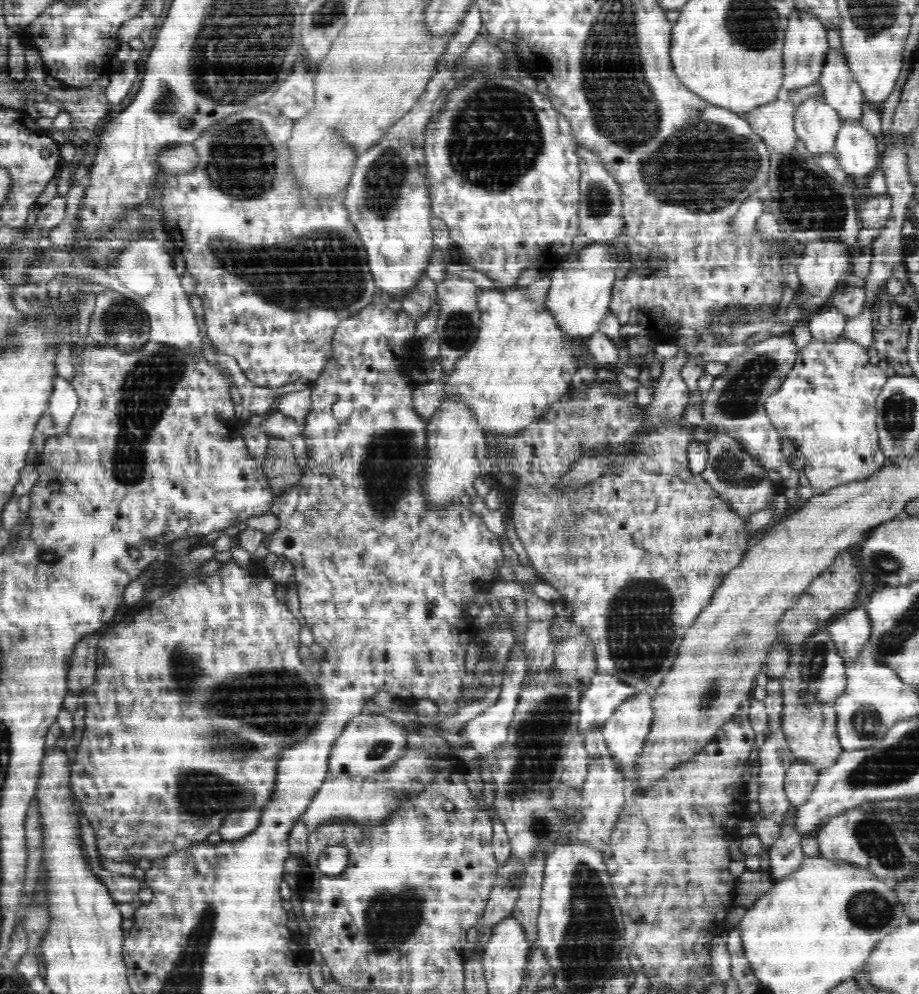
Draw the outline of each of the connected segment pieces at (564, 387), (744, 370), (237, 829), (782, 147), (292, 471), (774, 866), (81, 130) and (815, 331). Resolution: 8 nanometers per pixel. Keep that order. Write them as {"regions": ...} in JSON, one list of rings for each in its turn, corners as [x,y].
{"regions":[[[[544,275],[526,287],[480,290],[477,295],[477,305],[481,312],[478,336],[466,354],[450,364],[450,372],[442,376],[442,392],[438,392],[438,396],[442,396],[441,403],[450,398],[458,399],[460,403],[466,402],[474,410],[478,426],[486,430],[486,442],[490,439],[495,448],[504,443],[504,440],[524,431],[530,423],[541,419],[552,403],[563,400],[569,392],[572,376],[578,370],[578,363],[570,359],[570,356],[574,356],[574,348],[578,348],[578,343],[570,343],[570,339],[562,335],[554,315],[545,310],[546,294],[550,285],[550,275]]],[[[772,330],[768,338],[754,342],[749,349],[727,363],[728,372],[715,377],[710,394],[704,395],[702,400],[703,420],[712,424],[718,433],[726,433],[735,438],[765,468],[769,478],[784,488],[800,487],[799,472],[784,460],[785,440],[773,427],[765,409],[765,400],[781,387],[794,368],[798,351],[790,331]]],[[[246,807],[240,809],[240,812],[232,812],[230,816],[226,816],[218,832],[224,841],[230,843],[248,836],[259,825],[260,819],[260,807]]],[[[784,90],[779,92],[778,97],[777,100],[742,116],[752,125],[753,131],[765,141],[770,151],[792,152],[799,140],[794,124],[797,105],[788,101]]],[[[268,436],[266,460],[263,472],[272,487],[274,496],[281,495],[285,490],[298,483],[303,471],[296,464],[293,446],[288,439]]],[[[791,806],[780,822],[780,836],[769,849],[769,874],[776,881],[796,872],[806,858],[801,847],[802,835],[794,827],[794,812]]],[[[108,74],[94,80],[86,88],[56,88],[56,99],[63,105],[63,112],[72,115],[73,125],[57,134],[58,140],[90,140],[94,130],[108,114],[109,100],[106,96]]],[[[829,304],[810,315],[807,326],[814,340],[829,343],[842,337],[847,319],[847,316]]]]}

